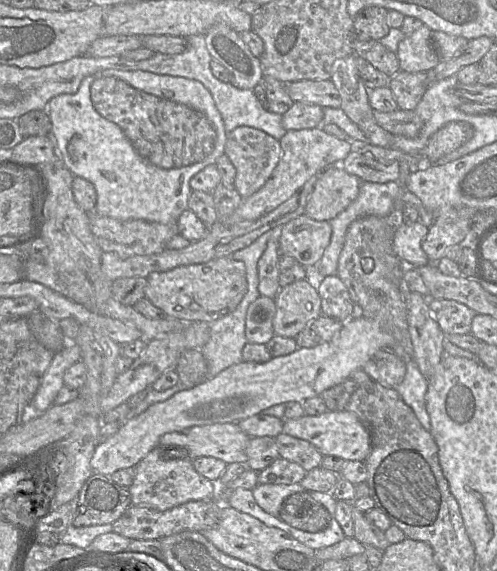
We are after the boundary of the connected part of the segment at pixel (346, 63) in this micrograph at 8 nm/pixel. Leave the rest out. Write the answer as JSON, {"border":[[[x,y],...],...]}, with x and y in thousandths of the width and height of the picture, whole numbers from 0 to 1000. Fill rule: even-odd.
{"border":[[[714,95],[674,105],[666,142],[686,170],[684,189],[726,226],[740,249],[755,256],[793,257],[793,236],[755,212],[753,191],[742,180],[742,156],[722,131]]]}

